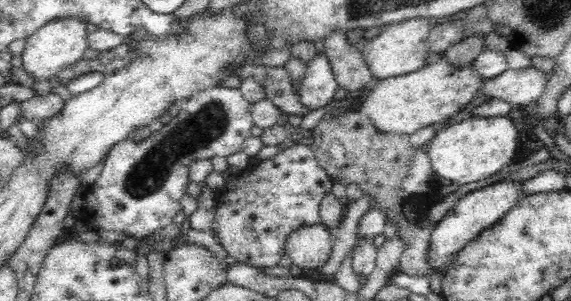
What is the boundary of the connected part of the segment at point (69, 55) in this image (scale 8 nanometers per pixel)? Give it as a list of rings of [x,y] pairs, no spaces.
[[[81,18],[51,21],[25,40],[25,49],[20,55],[22,63],[20,68],[34,77],[35,85],[47,86],[48,82],[55,80],[63,69],[84,59],[85,51],[89,47],[86,24]]]

